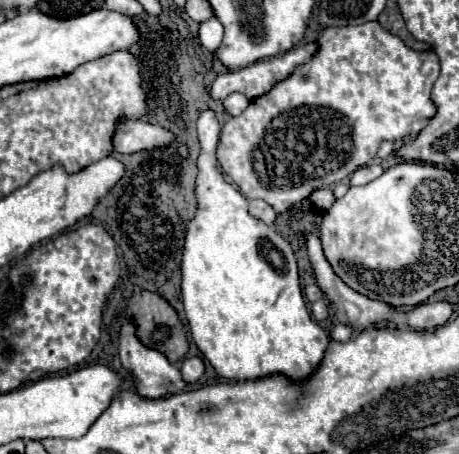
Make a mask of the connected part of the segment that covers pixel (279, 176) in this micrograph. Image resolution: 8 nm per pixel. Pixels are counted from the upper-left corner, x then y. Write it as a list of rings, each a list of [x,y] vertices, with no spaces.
[[[366,22],[366,24],[354,26],[354,28],[326,28],[326,32],[322,32],[318,40],[320,40],[320,48],[318,48],[318,52],[306,64],[300,64],[288,78],[284,78],[282,82],[278,82],[270,92],[254,98],[242,116],[230,118],[224,124],[222,134],[220,134],[218,162],[220,162],[222,170],[232,178],[232,182],[240,188],[240,192],[248,200],[262,198],[276,212],[286,212],[290,206],[294,206],[300,200],[308,198],[314,190],[328,188],[328,186],[344,180],[346,176],[350,176],[360,166],[366,166],[376,156],[376,152],[378,152],[378,148],[380,148],[380,144],[384,140],[396,142],[396,140],[406,138],[408,134],[412,138],[418,136],[424,130],[424,126],[436,116],[436,106],[434,106],[430,94],[432,94],[432,86],[434,86],[434,82],[438,78],[438,72],[440,72],[440,62],[438,62],[438,56],[432,50],[430,52],[414,52],[414,50],[410,50],[398,36],[386,32],[378,22]]]

